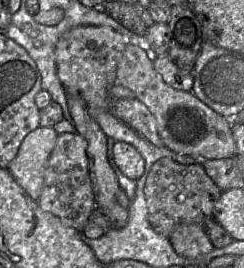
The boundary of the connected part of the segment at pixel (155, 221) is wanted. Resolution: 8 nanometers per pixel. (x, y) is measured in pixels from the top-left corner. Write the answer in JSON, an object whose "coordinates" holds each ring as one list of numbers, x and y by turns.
{"coordinates":[[161,157,152,165,144,185,148,222,157,234,168,238,179,224,199,223,205,225,206,220,213,217,214,206,221,193,222,191,207,175,201,163,180,164,168,157]]}

